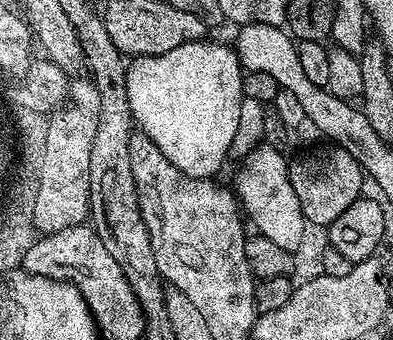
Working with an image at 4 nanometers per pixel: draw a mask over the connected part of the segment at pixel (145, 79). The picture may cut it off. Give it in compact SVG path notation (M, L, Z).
M203 40L192 44L180 44L172 52L144 54L135 57L126 67L128 101L135 123L141 133L154 141L156 148L193 178L213 179L214 174L230 158L232 136L236 136L236 124L240 121L243 69L237 53L222 42Z

